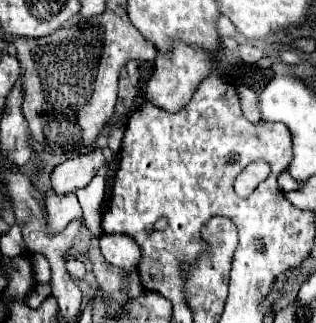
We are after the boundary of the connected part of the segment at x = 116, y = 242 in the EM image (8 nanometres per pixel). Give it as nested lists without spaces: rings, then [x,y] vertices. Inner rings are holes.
[[[103,234],[100,237],[100,247],[104,257],[120,267],[126,272],[138,271],[140,259],[142,259],[142,249],[138,247],[138,243],[128,237],[128,235],[121,234]],[[110,253],[110,255],[106,255]]]

